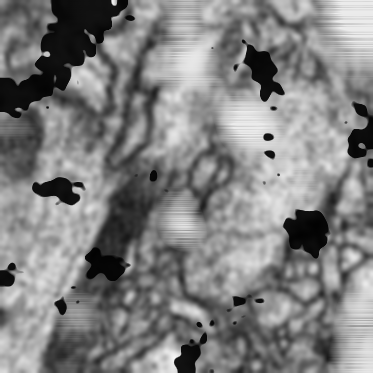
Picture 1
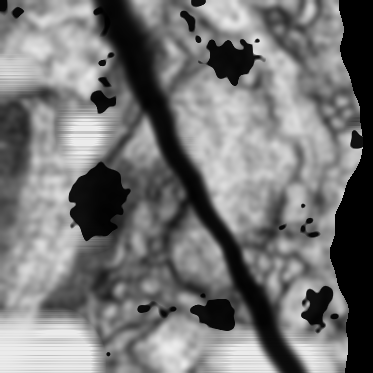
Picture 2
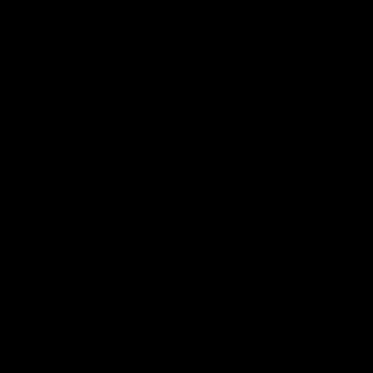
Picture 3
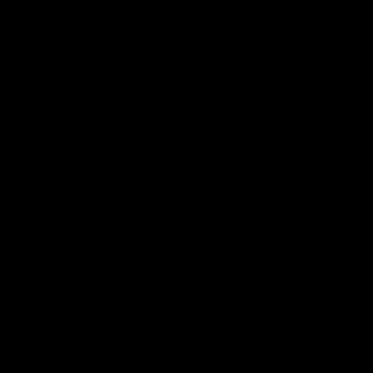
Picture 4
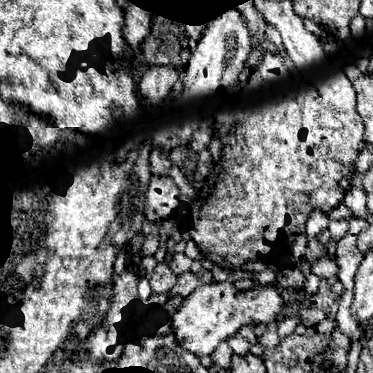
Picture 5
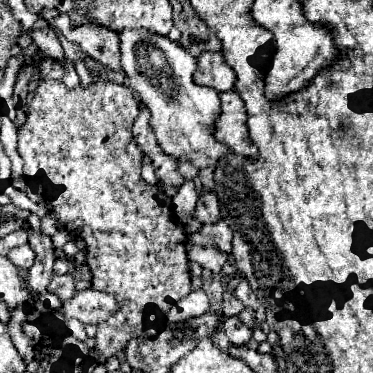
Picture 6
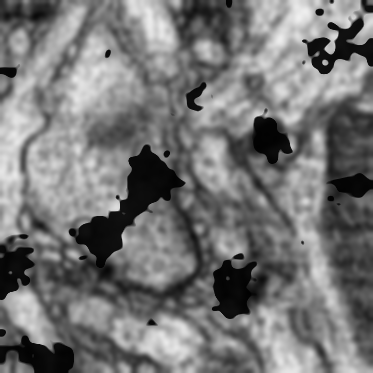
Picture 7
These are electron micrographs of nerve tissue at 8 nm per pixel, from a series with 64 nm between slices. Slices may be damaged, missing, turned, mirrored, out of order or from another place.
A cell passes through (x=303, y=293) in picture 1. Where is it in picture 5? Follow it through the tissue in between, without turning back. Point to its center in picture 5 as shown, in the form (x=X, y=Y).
(x=328, y=268)

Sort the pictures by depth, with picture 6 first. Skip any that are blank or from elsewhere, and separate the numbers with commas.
6, 1, 2, 5, 7

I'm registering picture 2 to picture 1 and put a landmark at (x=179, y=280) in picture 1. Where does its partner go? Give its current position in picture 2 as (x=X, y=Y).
(x=170, y=269)

